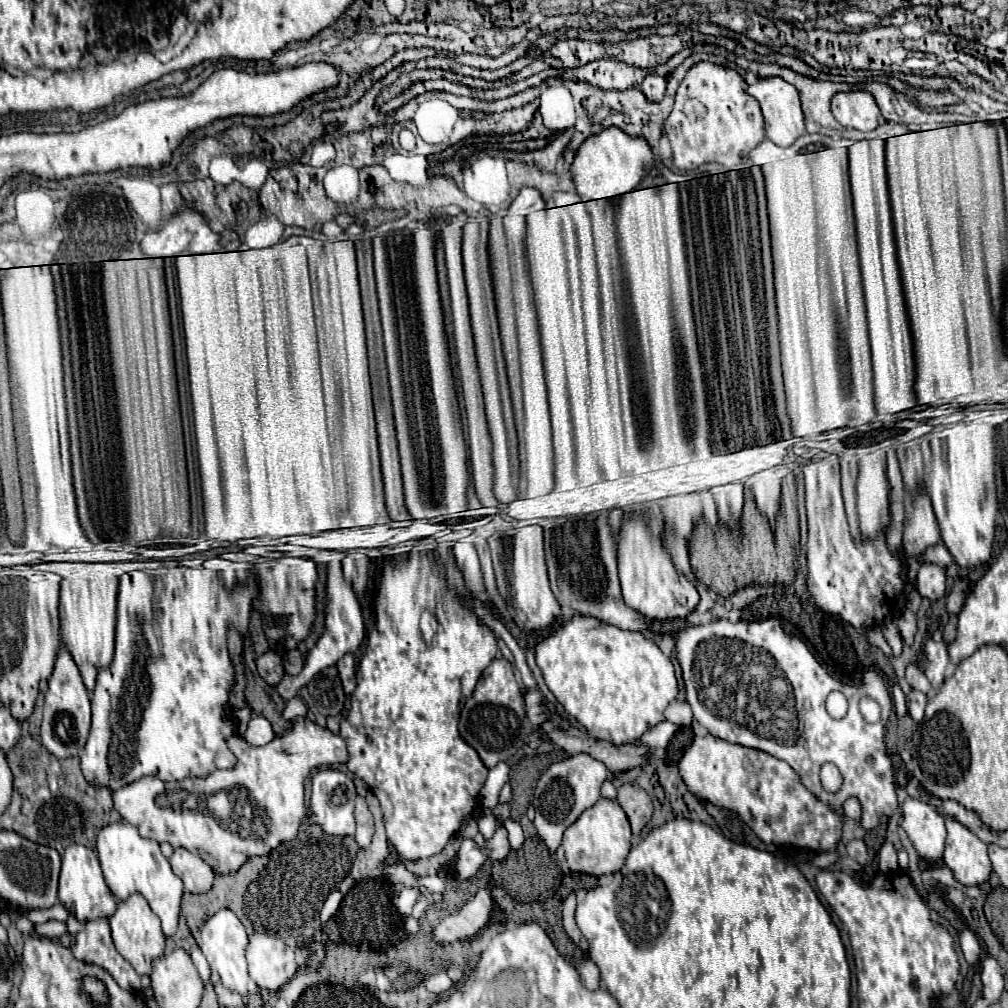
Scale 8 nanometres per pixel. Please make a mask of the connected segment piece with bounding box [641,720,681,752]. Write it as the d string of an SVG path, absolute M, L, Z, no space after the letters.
M669 720L657 724L655 728L651 728L643 738L641 742L647 744L651 748L651 752L661 752L661 748L667 748L667 744L671 742L671 738L681 730L679 724L673 724Z

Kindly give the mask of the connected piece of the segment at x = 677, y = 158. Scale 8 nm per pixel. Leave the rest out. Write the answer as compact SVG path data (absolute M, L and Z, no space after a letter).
M699 62L685 74L675 96L675 106L663 124L663 134L671 142L673 164L679 172L697 170L707 162L737 168L763 142L761 108L745 88L745 80L735 70L711 62Z

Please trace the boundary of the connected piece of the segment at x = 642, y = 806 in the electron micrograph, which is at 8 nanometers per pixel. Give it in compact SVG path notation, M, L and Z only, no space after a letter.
M625 784L617 790L617 802L625 810L629 822L631 822L633 834L639 836L653 814L653 802L651 802L649 794L635 784Z

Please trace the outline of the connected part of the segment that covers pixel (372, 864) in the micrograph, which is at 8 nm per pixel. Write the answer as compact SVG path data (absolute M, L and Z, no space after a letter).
M367 792L365 796L367 804L369 804L369 810L375 818L375 836L373 836L373 842L369 848L361 850L353 862L353 868L351 868L351 876L355 880L363 880L369 876L369 872L373 872L375 868L379 868L381 864L385 864L387 856L389 856L389 846L387 846L387 838L385 838L385 828L383 828L383 814L381 814L381 806L379 806L379 800Z

